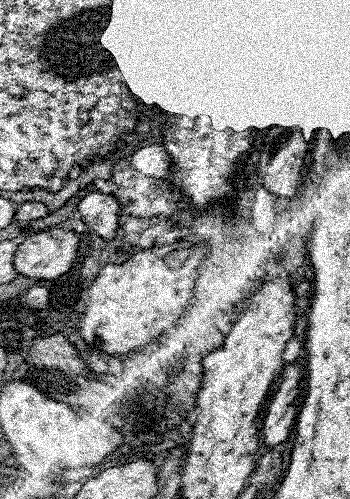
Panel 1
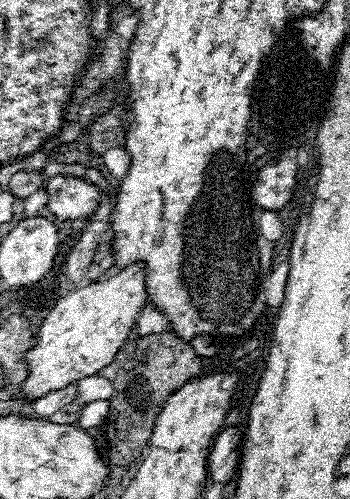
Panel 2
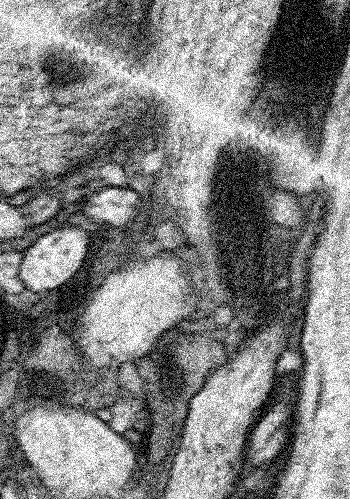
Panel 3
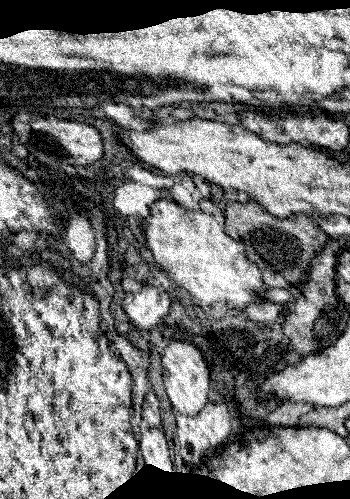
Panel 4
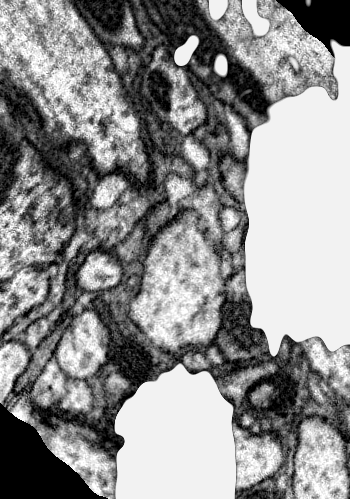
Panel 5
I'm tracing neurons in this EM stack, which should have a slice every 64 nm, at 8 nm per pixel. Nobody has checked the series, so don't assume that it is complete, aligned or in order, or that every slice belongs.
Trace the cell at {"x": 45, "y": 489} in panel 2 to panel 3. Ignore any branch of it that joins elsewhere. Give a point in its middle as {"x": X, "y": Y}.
{"x": 81, "y": 459}

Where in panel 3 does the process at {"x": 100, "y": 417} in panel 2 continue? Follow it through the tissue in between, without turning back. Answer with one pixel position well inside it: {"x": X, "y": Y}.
{"x": 123, "y": 414}

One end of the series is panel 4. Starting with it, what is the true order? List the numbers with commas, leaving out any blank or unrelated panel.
4, 5, 1, 3, 2

